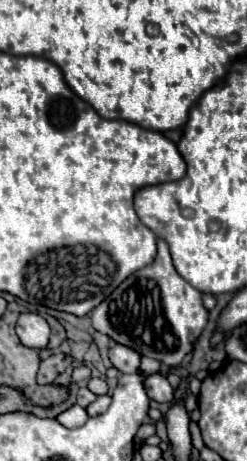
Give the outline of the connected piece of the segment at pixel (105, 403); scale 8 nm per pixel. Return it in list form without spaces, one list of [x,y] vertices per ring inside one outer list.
[[[100,395],[100,397],[98,397],[86,411],[88,411],[90,417],[96,417],[96,415],[104,413],[108,407],[110,407],[110,397],[108,397],[108,395]]]

